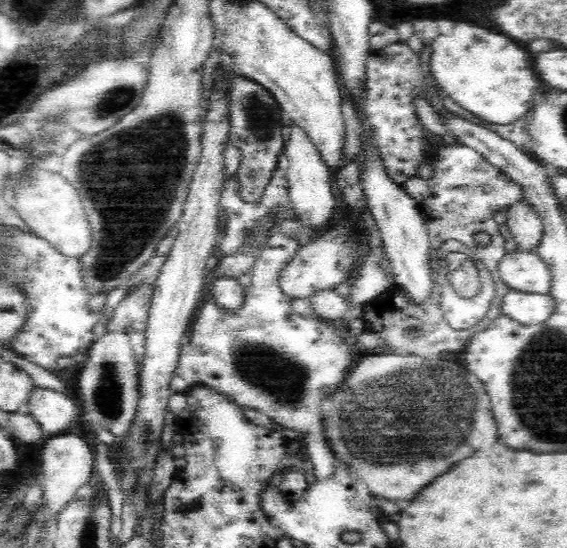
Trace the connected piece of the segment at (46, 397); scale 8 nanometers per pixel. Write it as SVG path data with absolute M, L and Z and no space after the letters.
M38 386L32 390L24 410L32 414L32 418L40 424L46 436L70 432L70 428L76 426L80 414L78 404L70 396Z

